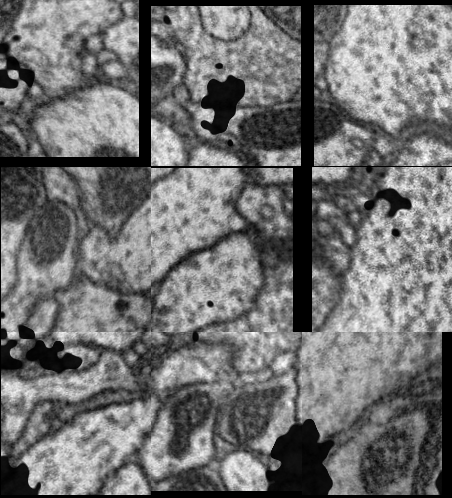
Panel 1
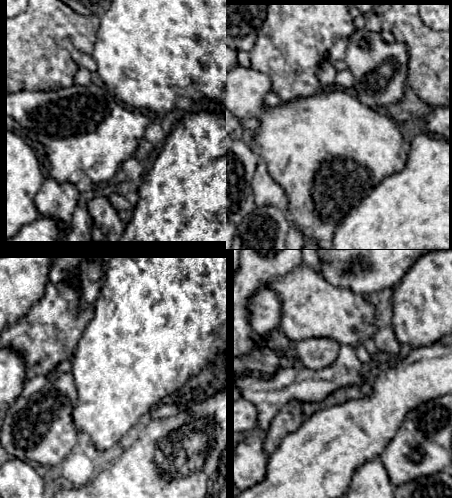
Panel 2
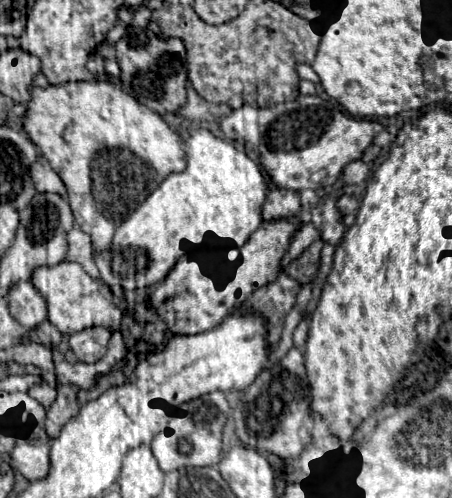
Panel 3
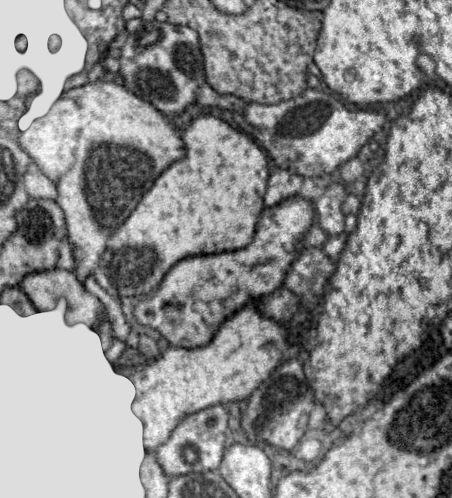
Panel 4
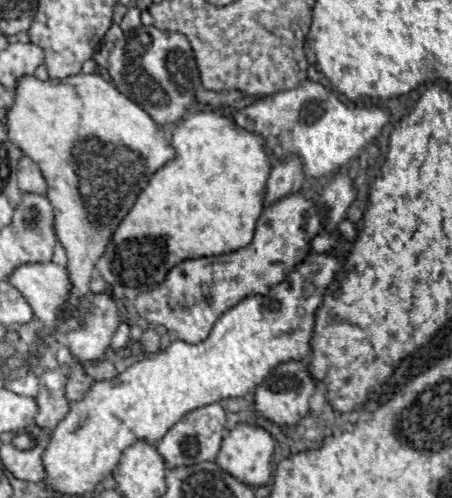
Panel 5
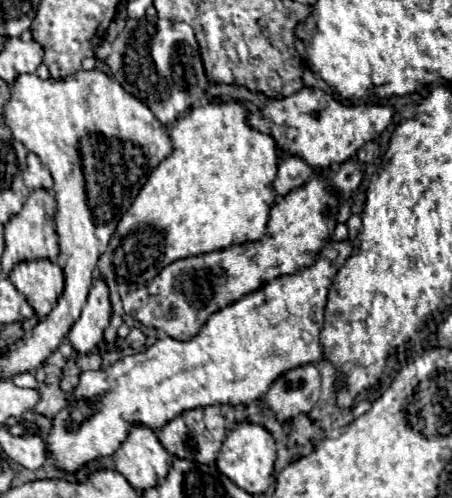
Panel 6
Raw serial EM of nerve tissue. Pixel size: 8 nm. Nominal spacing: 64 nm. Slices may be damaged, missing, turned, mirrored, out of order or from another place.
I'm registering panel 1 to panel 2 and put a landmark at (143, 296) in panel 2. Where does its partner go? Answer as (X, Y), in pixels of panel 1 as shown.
(392, 285)

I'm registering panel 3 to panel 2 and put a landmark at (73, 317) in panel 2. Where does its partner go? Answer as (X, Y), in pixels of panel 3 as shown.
(300, 298)

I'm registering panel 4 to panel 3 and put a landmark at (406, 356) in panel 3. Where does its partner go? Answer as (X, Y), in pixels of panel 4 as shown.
(409, 348)

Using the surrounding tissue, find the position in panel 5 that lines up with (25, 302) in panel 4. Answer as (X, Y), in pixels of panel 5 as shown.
(22, 298)

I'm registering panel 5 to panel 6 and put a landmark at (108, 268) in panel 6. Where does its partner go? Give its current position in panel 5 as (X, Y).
(112, 267)

